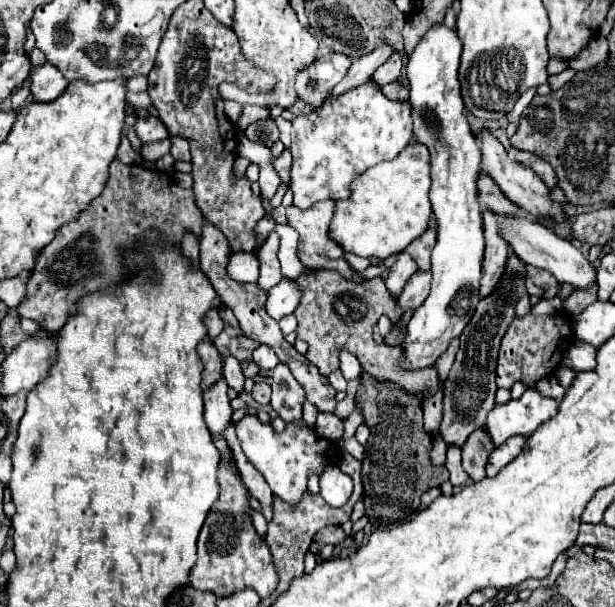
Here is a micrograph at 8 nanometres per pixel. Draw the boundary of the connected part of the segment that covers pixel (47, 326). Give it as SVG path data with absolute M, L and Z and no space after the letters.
M114 159L104 191L78 219L60 227L54 239L38 253L26 295L16 307L18 315L36 321L44 333L58 331L82 295L106 289L122 279L124 267L118 249L132 247L134 239L148 227L162 231L162 235L174 243L182 241L184 231L192 231L200 237L202 213L194 203L194 193L192 189L182 189L168 173L146 171L140 165L124 165Z

